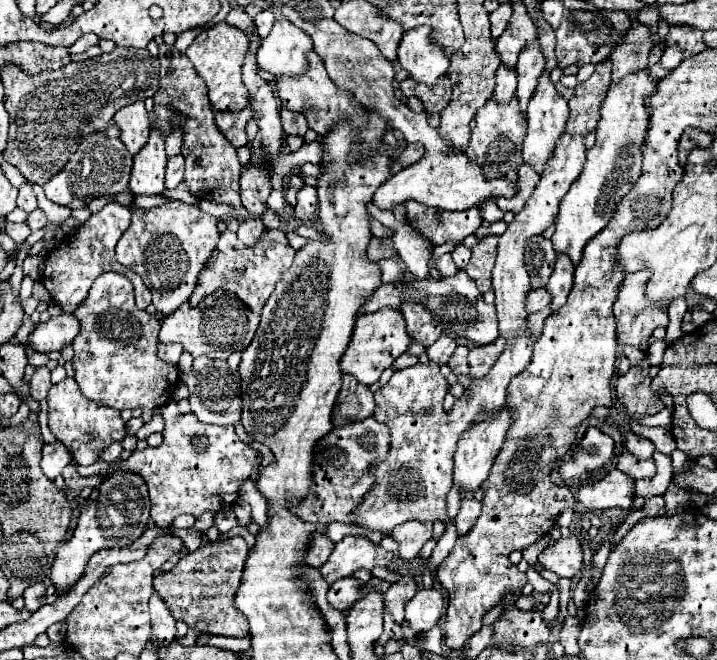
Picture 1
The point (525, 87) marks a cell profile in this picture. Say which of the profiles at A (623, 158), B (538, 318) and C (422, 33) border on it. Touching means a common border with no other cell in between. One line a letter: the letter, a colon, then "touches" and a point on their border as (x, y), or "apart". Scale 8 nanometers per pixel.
A: apart
B: apart
C: apart

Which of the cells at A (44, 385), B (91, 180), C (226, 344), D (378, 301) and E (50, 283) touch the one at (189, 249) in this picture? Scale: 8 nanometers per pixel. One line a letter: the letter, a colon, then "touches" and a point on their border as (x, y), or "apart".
A: apart
B: apart
C: touches (177, 308)
D: apart
E: touches (128, 266)

